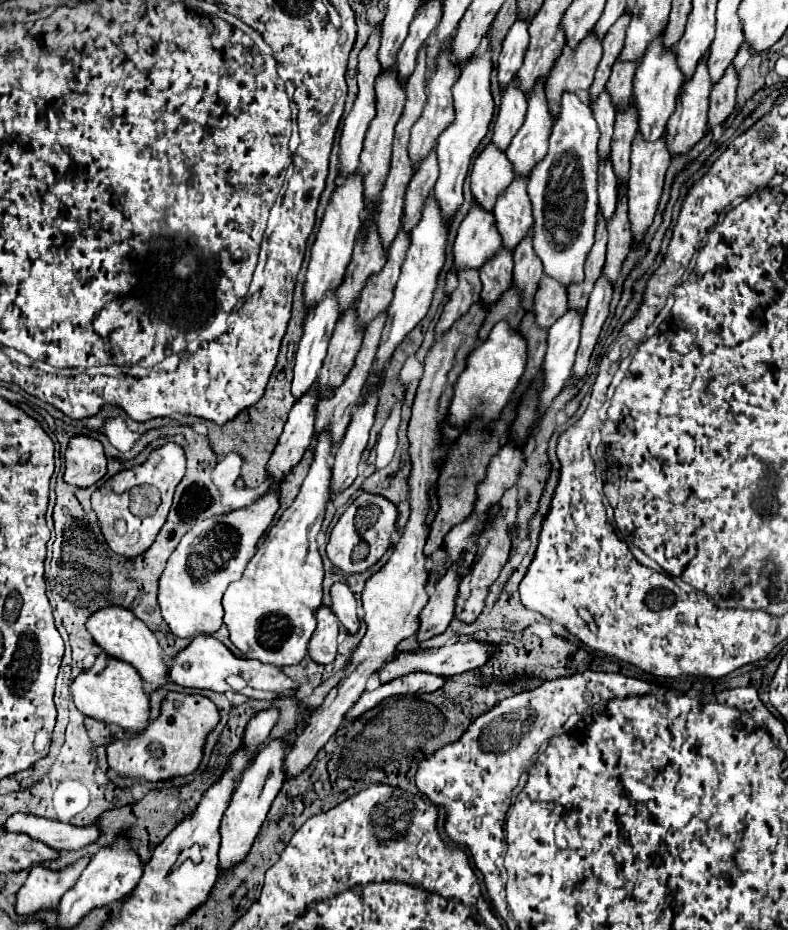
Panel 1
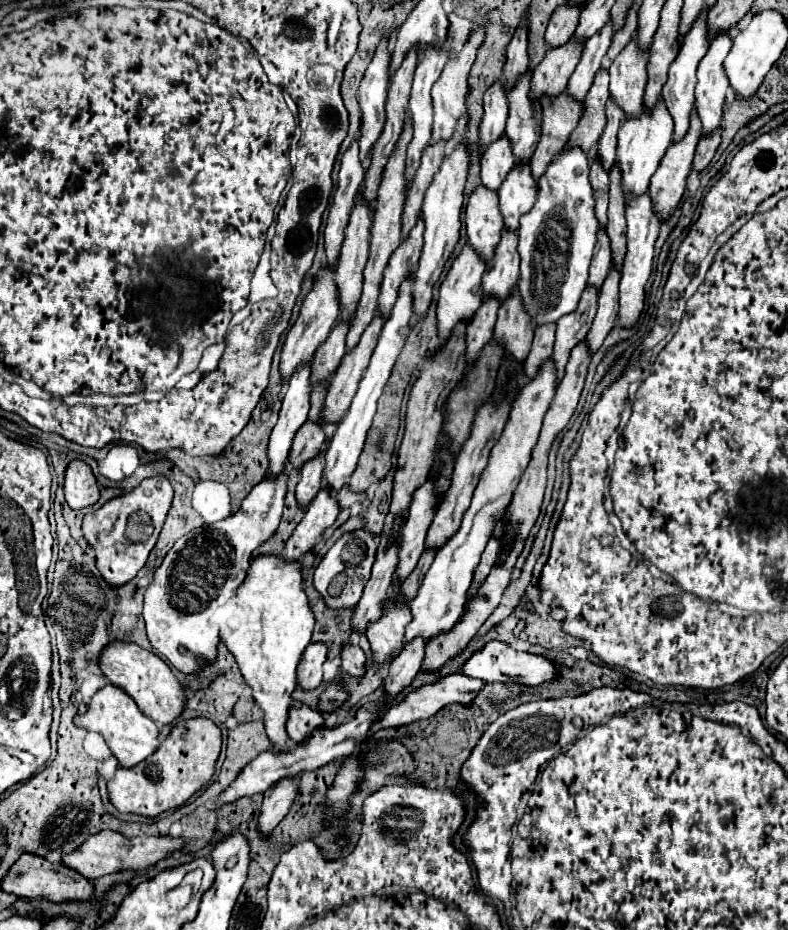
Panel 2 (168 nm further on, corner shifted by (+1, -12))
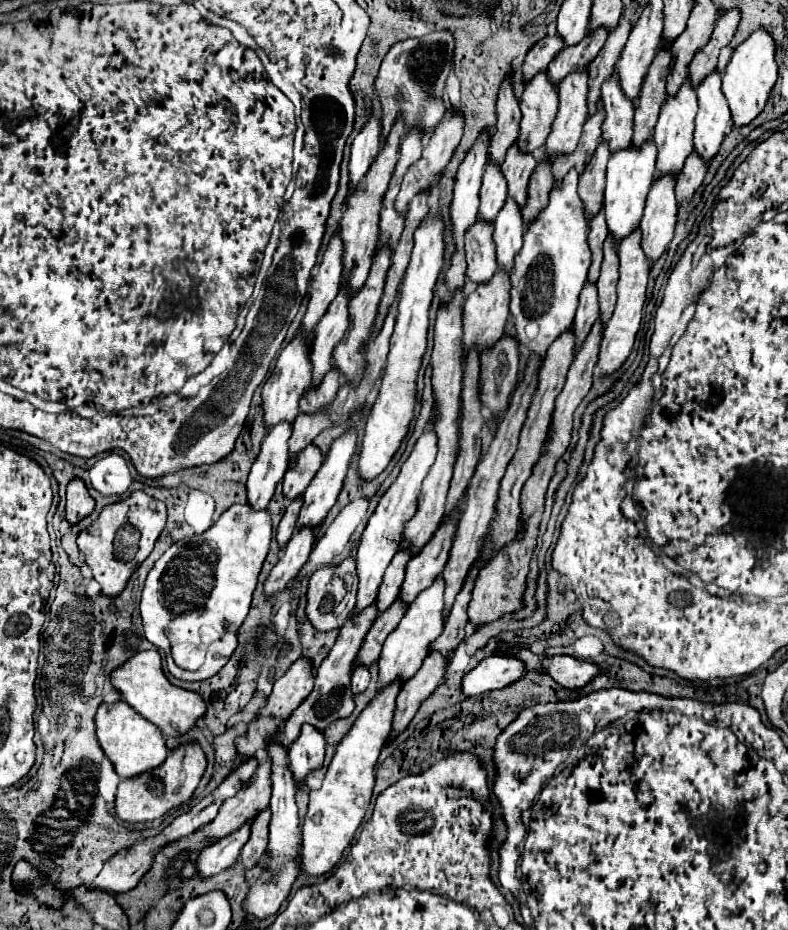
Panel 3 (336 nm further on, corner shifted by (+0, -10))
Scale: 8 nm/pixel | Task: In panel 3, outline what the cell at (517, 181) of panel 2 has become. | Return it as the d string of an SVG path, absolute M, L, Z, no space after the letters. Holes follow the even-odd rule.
M506 198L504 208L500 208L494 220L494 242L496 242L496 256L498 268L512 270L512 262L516 252L522 248L522 234L524 234L524 218L522 208L516 204L514 198Z

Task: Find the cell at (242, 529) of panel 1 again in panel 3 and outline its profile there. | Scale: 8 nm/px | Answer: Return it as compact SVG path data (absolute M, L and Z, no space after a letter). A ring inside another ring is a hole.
M236 504L228 508L206 532L182 538L178 544L172 544L160 560L156 560L142 590L140 616L148 642L160 650L172 676L180 680L206 680L218 674L218 670L228 662L238 644L236 632L248 616L252 592L268 554L270 540L270 510L256 512L246 504ZM206 626L212 626L218 632L226 628L226 632L206 644L204 664L198 670L184 670L176 666L172 658L172 640L202 646L202 632Z

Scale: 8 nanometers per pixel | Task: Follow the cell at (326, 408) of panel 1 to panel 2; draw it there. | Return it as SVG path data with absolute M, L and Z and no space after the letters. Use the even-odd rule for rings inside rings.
M321 452L321 458L315 458L315 462L309 462L301 470L301 480L295 488L295 498L303 510L321 490L321 472L323 472L323 452Z

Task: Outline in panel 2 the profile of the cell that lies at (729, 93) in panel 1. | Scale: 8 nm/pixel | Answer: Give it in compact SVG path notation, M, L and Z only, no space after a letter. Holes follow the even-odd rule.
M721 128L715 130L715 134L711 134L711 138L701 138L699 140L697 150L695 150L695 158L693 158L693 170L695 172L701 172L711 164L719 142L721 142Z

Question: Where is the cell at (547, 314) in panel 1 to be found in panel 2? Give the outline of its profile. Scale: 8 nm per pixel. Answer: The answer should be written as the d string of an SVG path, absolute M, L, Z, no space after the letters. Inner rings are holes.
M539 326L535 328L535 338L533 338L533 346L531 352L523 364L523 374L533 380L539 372L539 368L543 366L545 360L551 358L551 350L553 350L553 342L555 342L555 326Z

